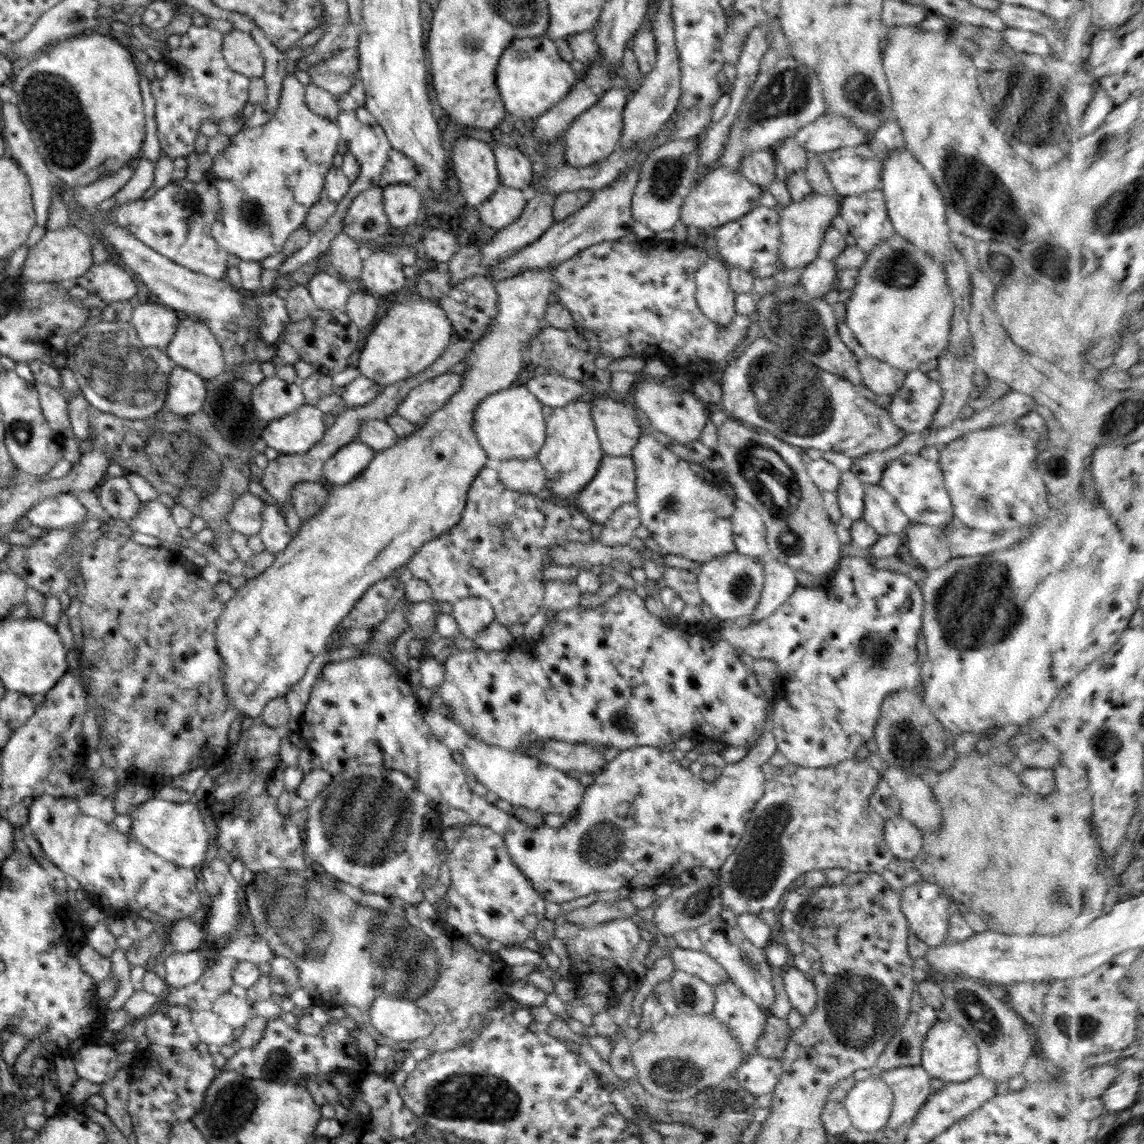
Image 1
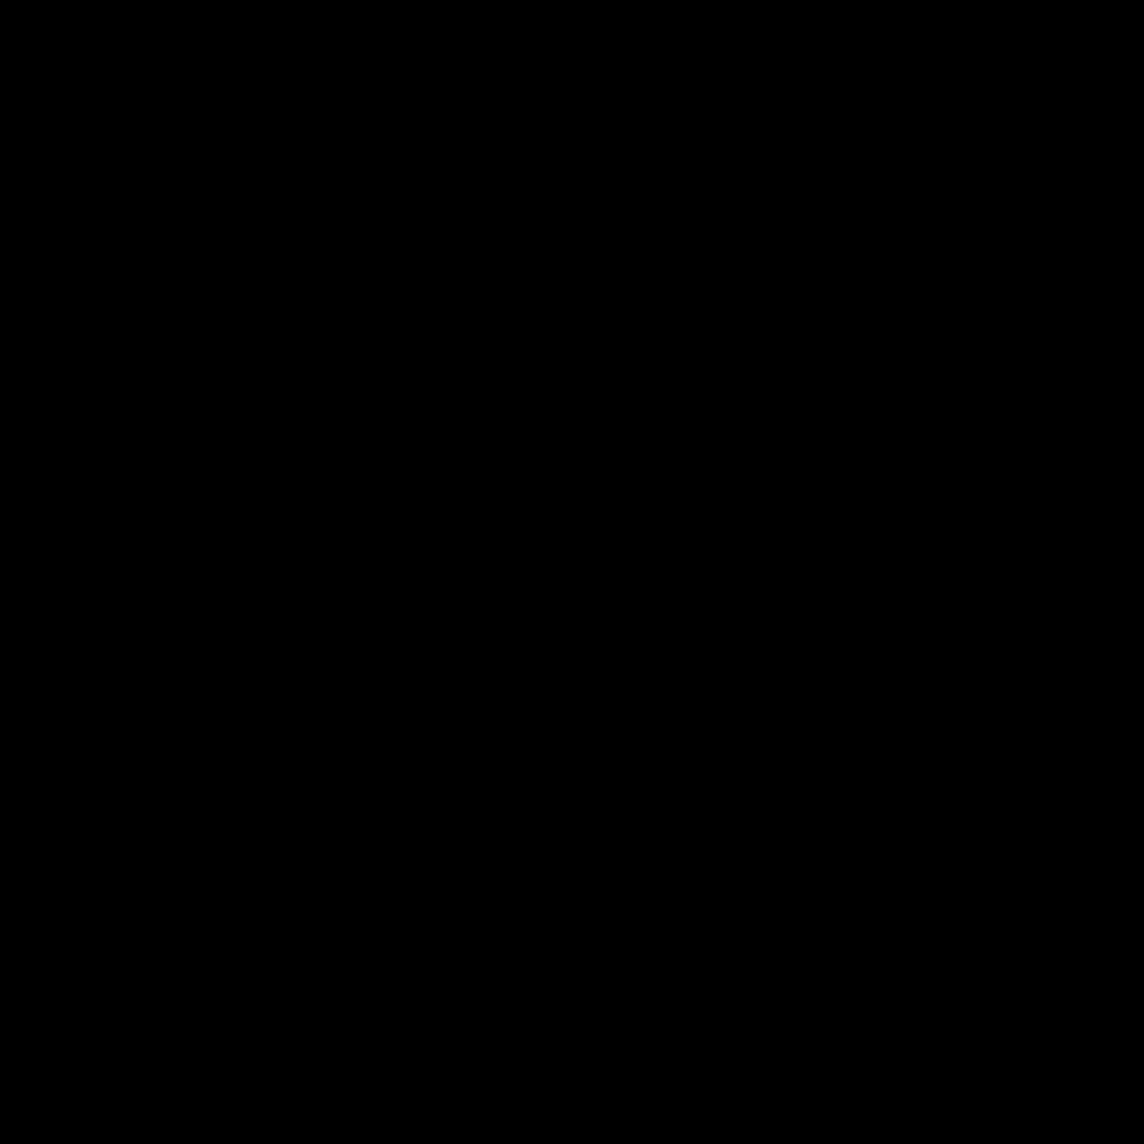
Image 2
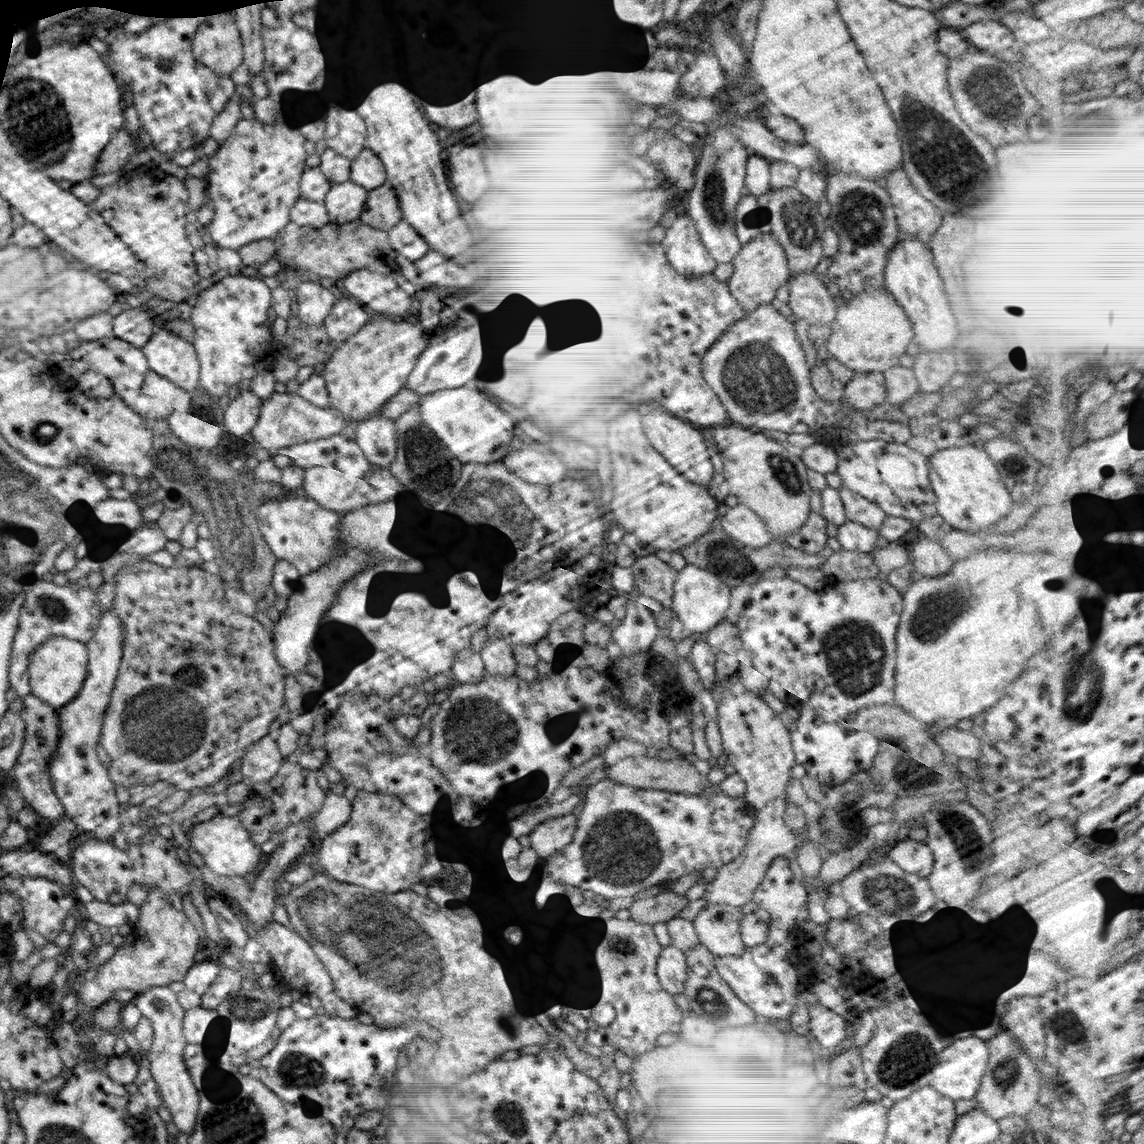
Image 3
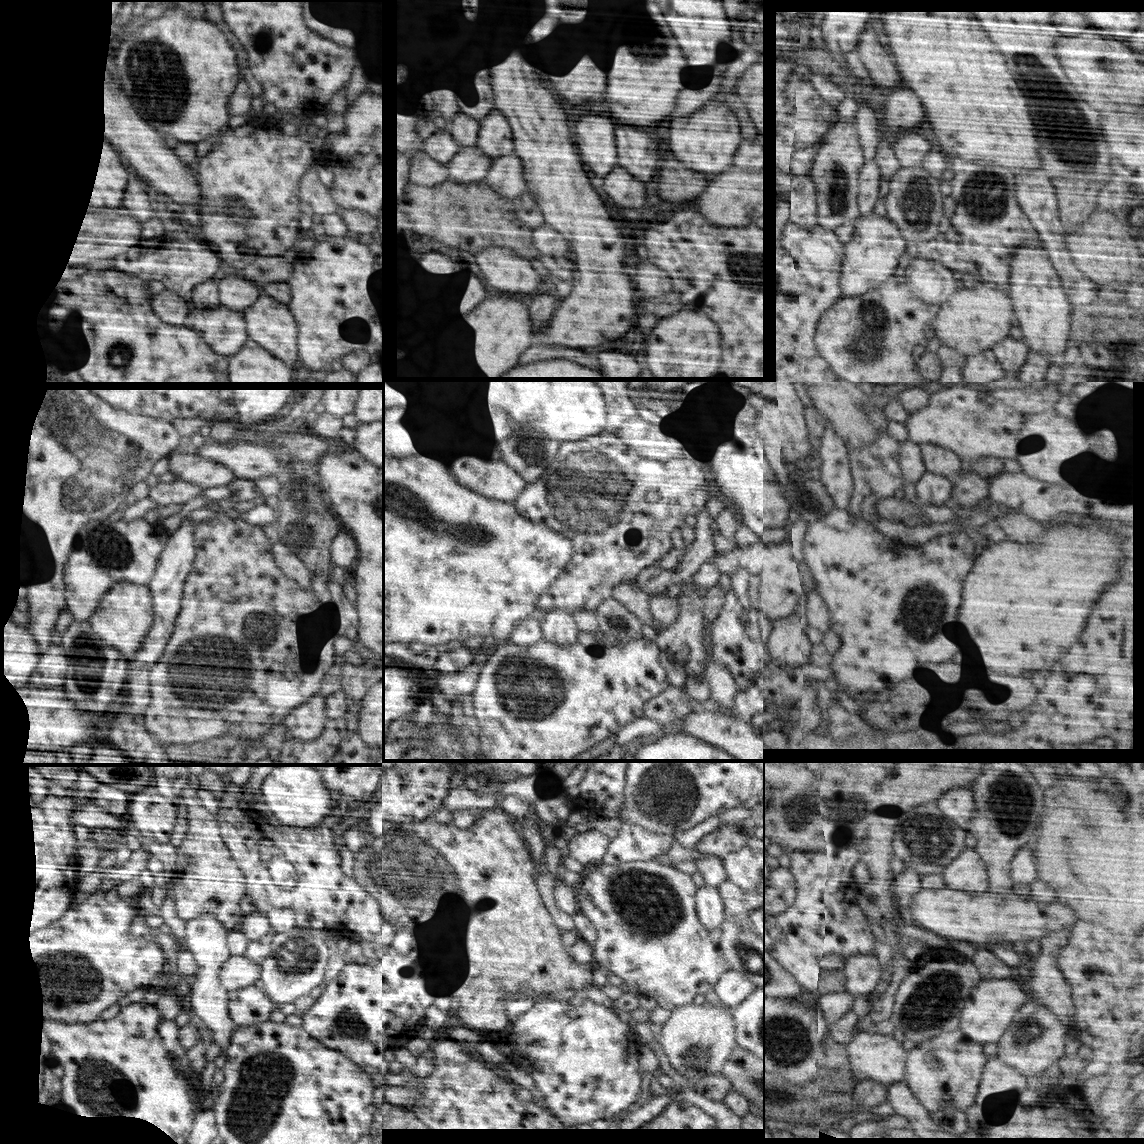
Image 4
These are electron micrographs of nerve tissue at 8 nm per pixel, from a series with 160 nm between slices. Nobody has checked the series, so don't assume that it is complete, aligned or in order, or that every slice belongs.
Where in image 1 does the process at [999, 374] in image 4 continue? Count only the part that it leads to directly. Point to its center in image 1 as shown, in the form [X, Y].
[884, 380]

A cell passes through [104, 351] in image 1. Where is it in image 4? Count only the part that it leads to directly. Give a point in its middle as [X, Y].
[224, 330]

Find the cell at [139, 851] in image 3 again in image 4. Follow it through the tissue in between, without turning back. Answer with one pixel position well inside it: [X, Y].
[151, 813]

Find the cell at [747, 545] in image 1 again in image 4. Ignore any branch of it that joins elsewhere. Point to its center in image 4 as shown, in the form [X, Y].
[836, 475]

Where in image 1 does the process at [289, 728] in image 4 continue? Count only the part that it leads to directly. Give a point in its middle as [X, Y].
[263, 743]

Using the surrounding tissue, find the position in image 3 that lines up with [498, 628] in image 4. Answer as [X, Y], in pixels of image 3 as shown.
[443, 679]

